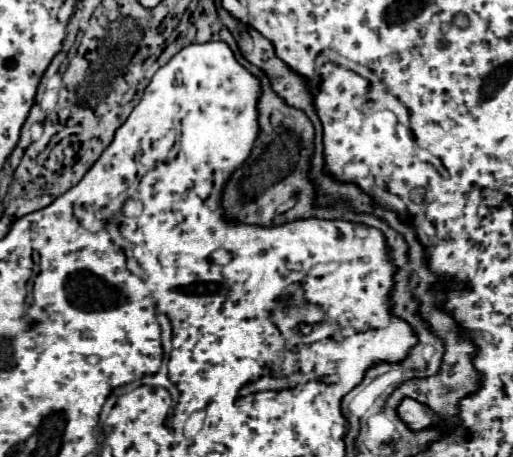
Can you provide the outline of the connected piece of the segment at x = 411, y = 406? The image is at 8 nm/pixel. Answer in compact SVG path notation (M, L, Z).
M404 399L398 413L408 423L410 429L424 429L430 425L442 425L442 421L426 405L422 405L414 399Z

